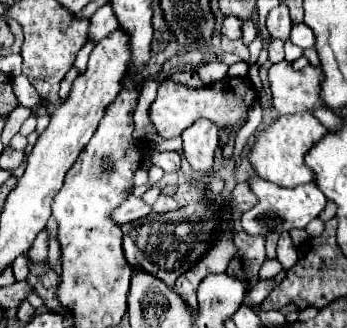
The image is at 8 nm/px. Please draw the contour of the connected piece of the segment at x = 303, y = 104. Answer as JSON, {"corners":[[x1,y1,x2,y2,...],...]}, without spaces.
{"corners":[[283,60,269,68,273,106,281,116,327,108,319,98,321,82,323,82,323,70,315,66,293,70,293,66]]}

